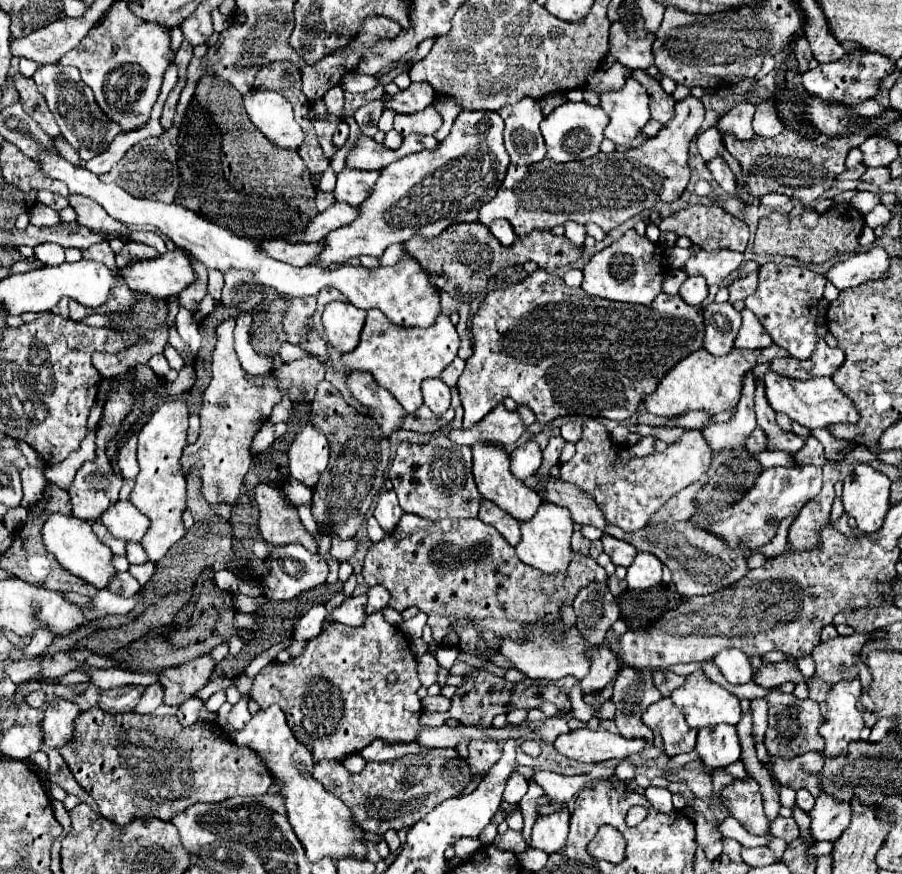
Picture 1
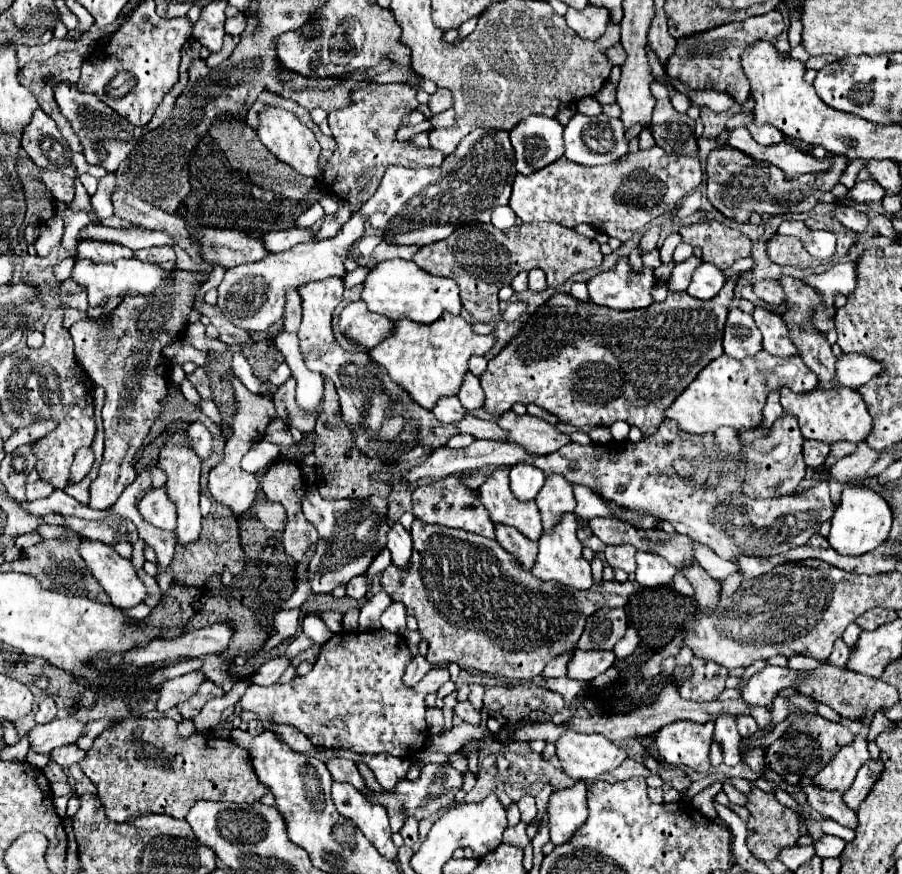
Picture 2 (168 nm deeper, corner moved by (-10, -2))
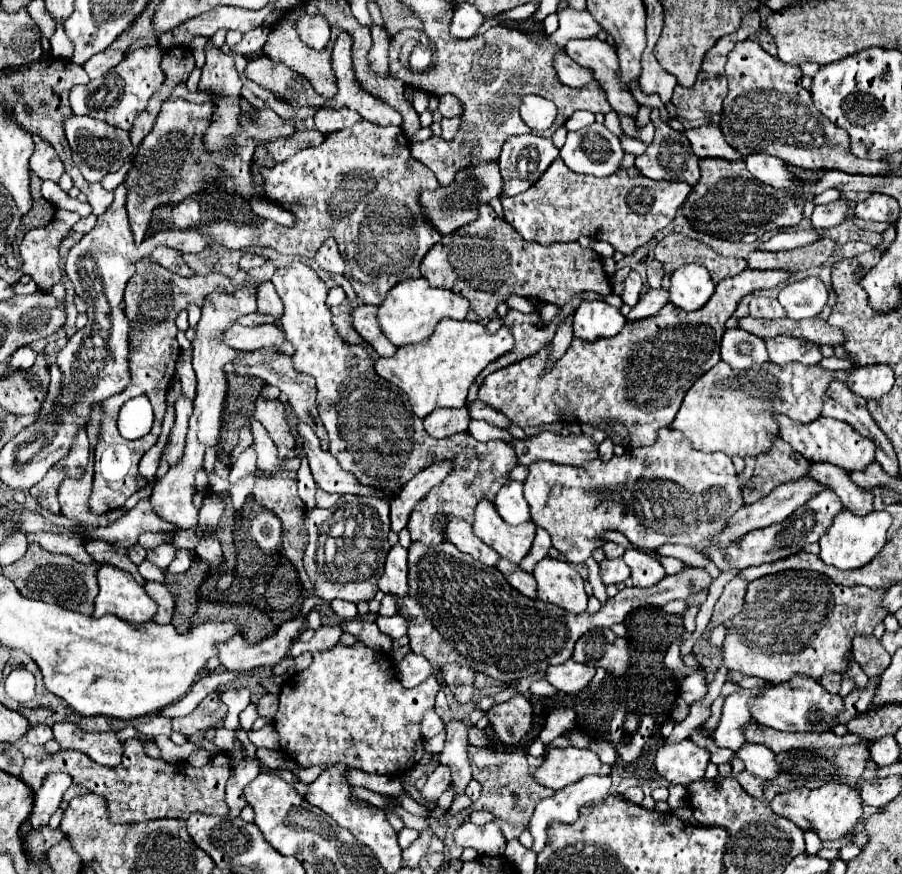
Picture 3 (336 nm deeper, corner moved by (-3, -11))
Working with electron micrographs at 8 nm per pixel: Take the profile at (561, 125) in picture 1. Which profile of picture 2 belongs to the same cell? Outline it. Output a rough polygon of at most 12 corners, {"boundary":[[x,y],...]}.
{"boundary":[[575,114],[565,156],[611,164],[629,152],[621,120]]}

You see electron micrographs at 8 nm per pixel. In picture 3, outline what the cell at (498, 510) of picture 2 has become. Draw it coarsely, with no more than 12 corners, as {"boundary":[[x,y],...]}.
{"boundary":[[492,501],[476,505],[474,533],[500,557],[520,563],[536,533],[508,525]]}

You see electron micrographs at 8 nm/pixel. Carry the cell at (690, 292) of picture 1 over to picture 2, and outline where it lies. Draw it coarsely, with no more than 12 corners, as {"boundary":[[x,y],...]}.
{"boundary":[[701,262],[687,292],[709,300],[723,288],[725,274]]}

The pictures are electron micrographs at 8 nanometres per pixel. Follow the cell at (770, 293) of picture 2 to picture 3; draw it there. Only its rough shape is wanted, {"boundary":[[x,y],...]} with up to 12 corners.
{"boundary":[[754,297],[750,317],[786,317],[784,307],[772,297]]}

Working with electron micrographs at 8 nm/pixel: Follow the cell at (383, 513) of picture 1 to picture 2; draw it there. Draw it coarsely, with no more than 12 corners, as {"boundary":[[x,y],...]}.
{"boundary":[[395,522],[387,548],[397,568],[411,558],[411,534]]}

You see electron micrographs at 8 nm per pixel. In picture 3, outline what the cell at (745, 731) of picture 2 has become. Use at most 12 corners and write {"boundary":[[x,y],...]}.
{"boundary":[[744,743],[736,753],[746,769],[772,779],[778,773],[774,751]]}

